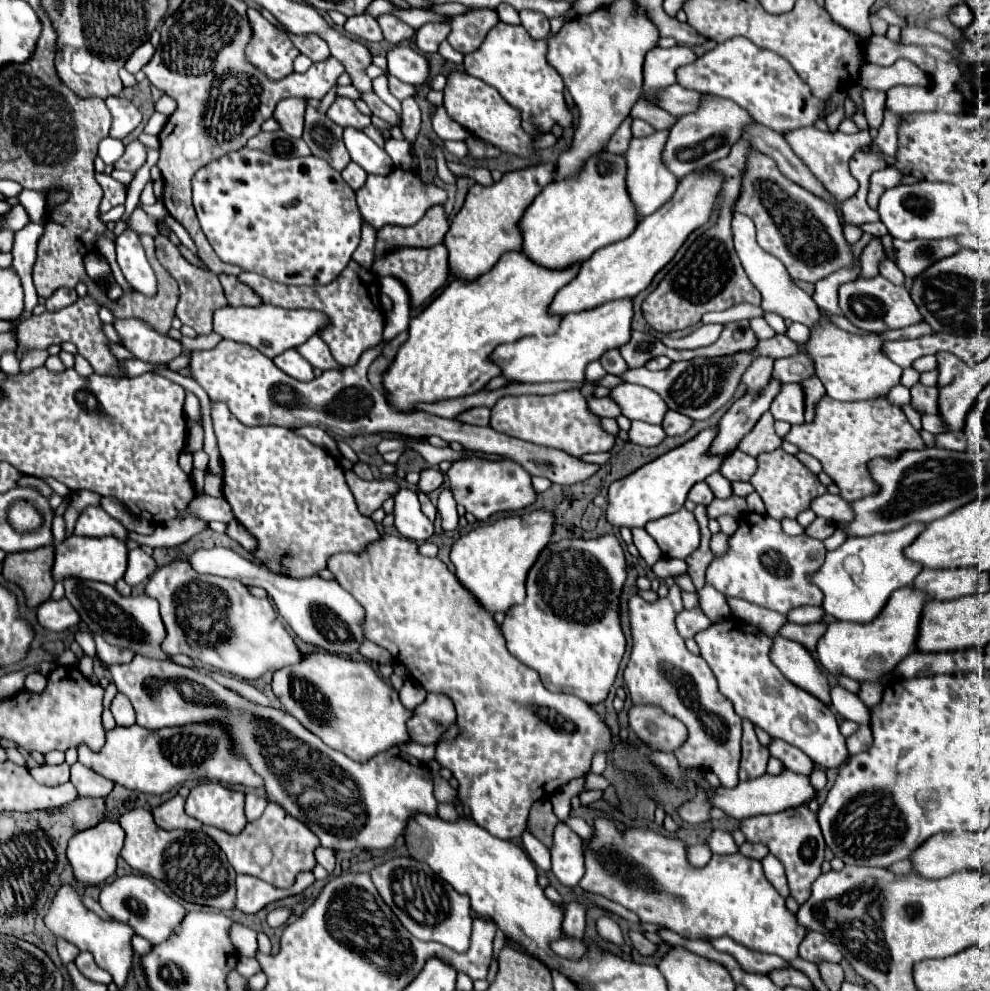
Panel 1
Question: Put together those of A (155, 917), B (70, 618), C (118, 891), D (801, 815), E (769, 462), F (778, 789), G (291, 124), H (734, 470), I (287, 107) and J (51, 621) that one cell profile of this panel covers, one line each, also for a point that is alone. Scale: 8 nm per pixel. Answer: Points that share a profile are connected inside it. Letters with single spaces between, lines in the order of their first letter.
A C
B J
D
E
F
G I
H

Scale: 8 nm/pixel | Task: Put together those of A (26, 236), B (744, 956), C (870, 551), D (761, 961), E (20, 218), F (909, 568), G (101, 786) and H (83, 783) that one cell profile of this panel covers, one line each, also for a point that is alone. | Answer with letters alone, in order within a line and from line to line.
A
B D
C F
E
G H

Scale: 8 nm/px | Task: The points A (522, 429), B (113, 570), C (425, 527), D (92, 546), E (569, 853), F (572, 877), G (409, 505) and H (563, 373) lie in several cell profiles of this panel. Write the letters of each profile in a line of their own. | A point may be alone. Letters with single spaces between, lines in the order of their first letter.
A
B D
C G
E F
H

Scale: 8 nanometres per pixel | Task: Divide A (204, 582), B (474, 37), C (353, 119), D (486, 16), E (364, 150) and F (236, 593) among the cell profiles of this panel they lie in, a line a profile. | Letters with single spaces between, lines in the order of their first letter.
A F
B D
C
E

